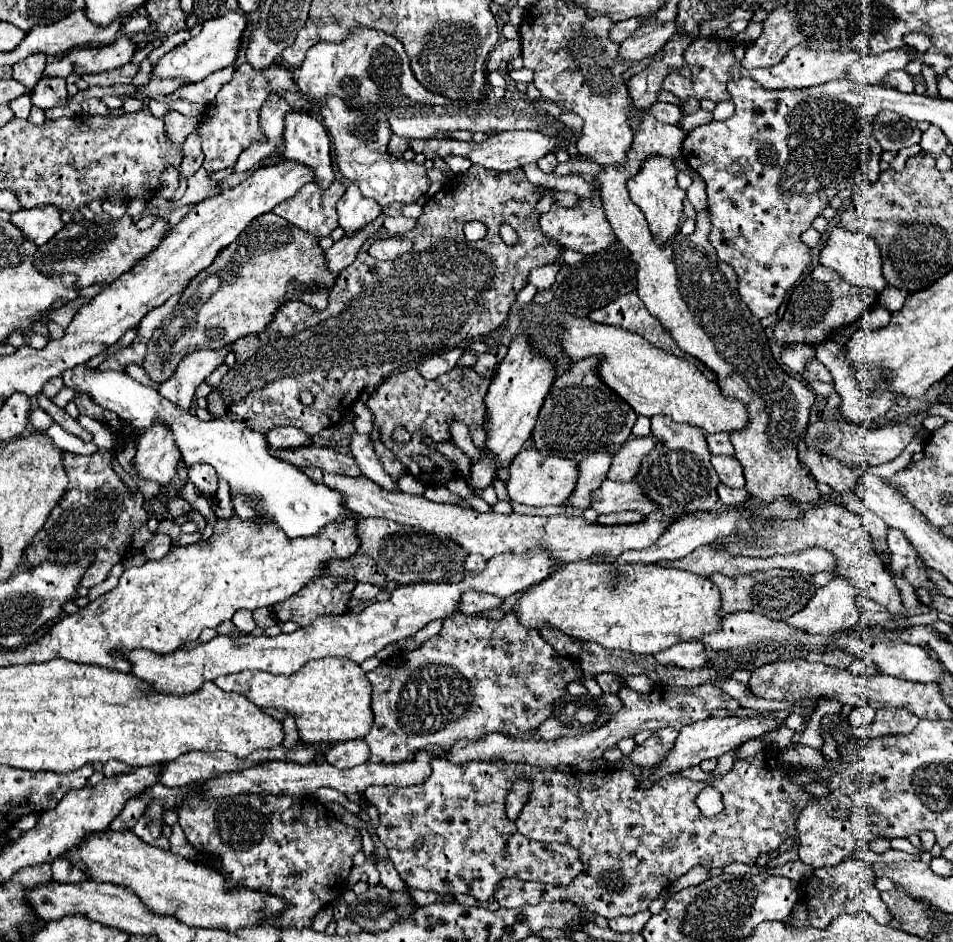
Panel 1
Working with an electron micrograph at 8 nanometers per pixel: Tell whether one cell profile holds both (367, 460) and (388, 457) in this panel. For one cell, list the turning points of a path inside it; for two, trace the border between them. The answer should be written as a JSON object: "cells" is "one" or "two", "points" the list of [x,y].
{"cells":"two","points":[[380,457],[384,470],[389,474],[389,477],[392,477],[393,481],[398,481]]}

